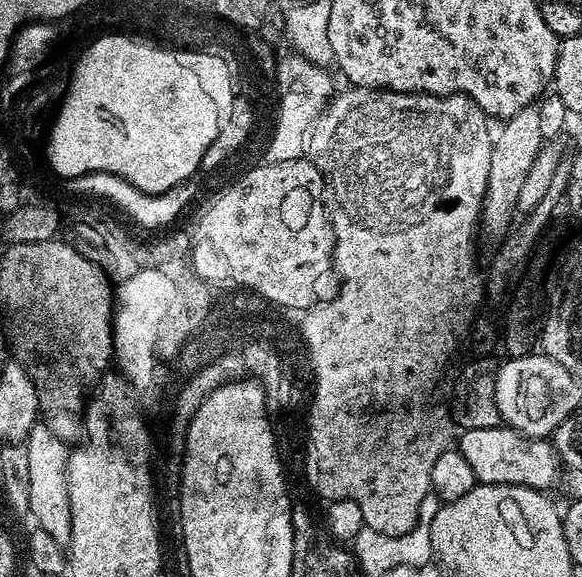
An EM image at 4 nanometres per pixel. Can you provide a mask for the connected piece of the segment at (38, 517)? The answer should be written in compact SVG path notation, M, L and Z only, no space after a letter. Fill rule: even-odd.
M42 423L28 433L28 440L22 445L26 451L27 470L29 472L29 509L35 528L46 531L62 547L70 539L70 497L66 483L66 467L69 450L65 442L55 437Z

